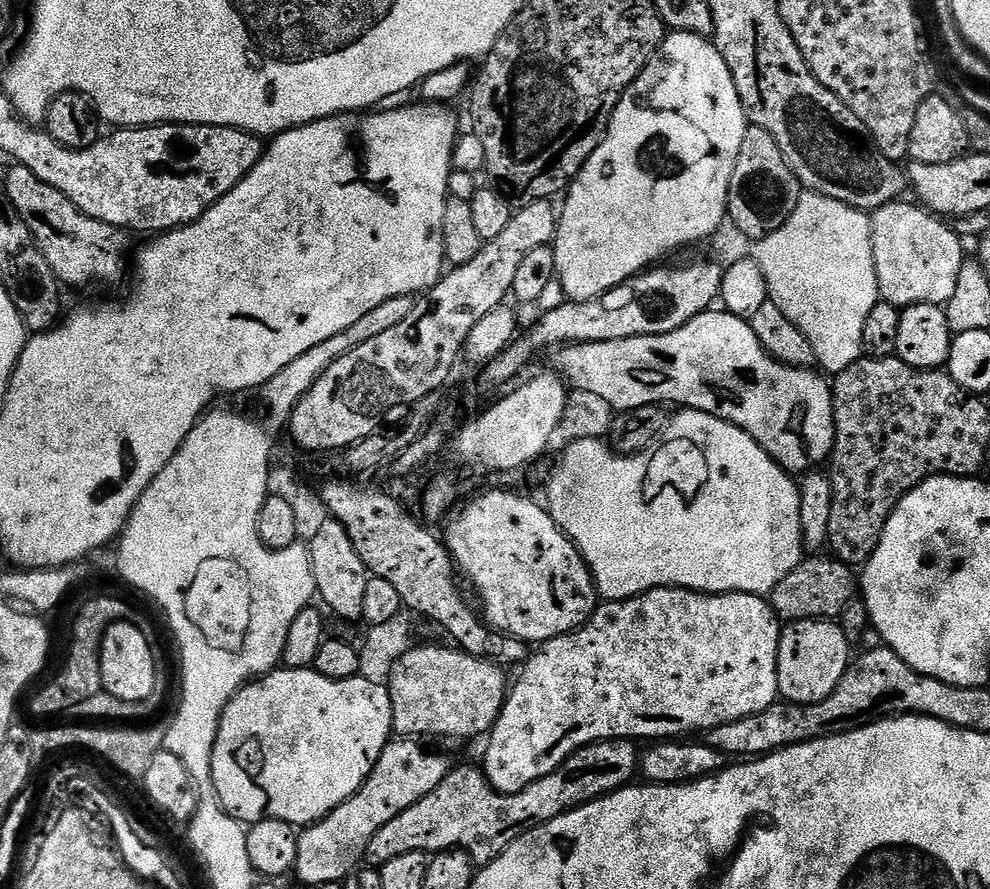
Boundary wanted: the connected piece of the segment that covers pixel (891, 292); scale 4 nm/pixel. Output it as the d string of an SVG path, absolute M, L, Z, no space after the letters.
M893 202L877 208L871 213L872 249L874 250L874 266L878 278L880 300L886 304L893 304L901 310L915 304L947 305L950 298L954 298L954 290L958 286L958 274L962 270L966 253L961 237L957 236L951 227L948 228L941 217L917 206L915 203Z

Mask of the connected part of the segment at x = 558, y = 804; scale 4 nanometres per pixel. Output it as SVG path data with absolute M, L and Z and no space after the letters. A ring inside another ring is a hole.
M599 740L582 746L570 758L566 758L562 767L546 774L546 778L538 778L538 782L530 782L530 786L526 786L526 790L518 790L518 794L502 794L489 786L487 780L478 778L477 765L476 768L472 764L464 764L461 768L453 767L446 774L446 778L442 778L442 782L438 782L438 786L434 786L434 790L426 794L426 798L418 798L414 806L402 810L398 818L386 822L386 826L382 826L382 830L378 830L374 838L370 838L370 846L366 846L364 864L372 867L372 870L379 870L386 862L391 862L393 858L399 858L402 854L435 854L453 850L466 853L473 865L489 864L503 854L515 840L522 838L522 834L570 810L580 808L599 796L608 796L612 792L617 792L619 788L629 787L637 779L641 755L641 749L635 740Z

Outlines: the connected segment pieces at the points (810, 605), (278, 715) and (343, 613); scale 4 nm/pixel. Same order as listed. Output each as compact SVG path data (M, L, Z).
M812 554L801 559L798 566L774 586L770 603L777 616L784 622L797 620L835 621L858 596L858 576L849 565L842 563L831 554Z
M285 668L273 670L266 676L261 676L238 689L230 698L230 702L222 710L218 722L218 734L212 751L212 777L216 787L216 796L220 804L235 820L251 826L263 820L281 820L293 826L316 824L322 818L333 812L346 798L350 798L368 780L374 770L382 750L393 739L392 703L387 687L368 682L358 675L349 680L331 680L318 674L312 668Z
M335 518L325 521L310 539L316 596L324 599L323 607L329 613L332 611L333 617L356 622L362 617L362 601L366 599L366 582L370 573L362 558L358 558L358 550L354 550L354 542L350 542L344 527Z

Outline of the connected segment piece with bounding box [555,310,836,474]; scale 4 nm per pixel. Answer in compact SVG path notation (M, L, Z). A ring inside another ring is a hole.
M709 310L698 314L698 318L690 318L690 322L686 322L686 326L682 326L678 330L674 330L670 334L658 334L657 336L639 336L638 338L622 338L614 342L590 342L589 344L570 344L561 347L555 353L556 368L555 371L573 389L578 391L590 391L598 394L604 401L610 402L610 406L616 412L625 412L626 410L634 410L638 406L650 406L651 404L659 404L661 406L672 404L681 404L679 407L684 410L694 412L705 412L714 418L722 418L726 422L730 422L734 426L738 426L746 434L750 434L750 438L754 438L754 442L758 442L758 446L762 450L766 450L766 454L771 460L776 461L785 472L789 474L803 474L819 469L820 464L829 459L832 455L832 447L836 441L836 427L834 426L834 406L832 405L832 385L819 371L813 370L811 367L792 367L784 364L780 360L776 360L768 352L765 352L762 342L758 340L749 321L743 316L735 316L723 310Z

